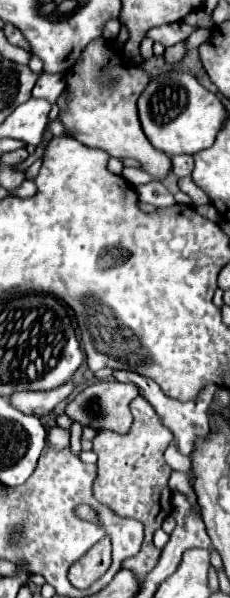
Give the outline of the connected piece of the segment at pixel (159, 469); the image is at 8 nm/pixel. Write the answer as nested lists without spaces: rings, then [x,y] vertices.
[[[141,396],[135,398],[131,402],[131,412],[135,416],[135,422],[129,430],[129,434],[121,436],[115,434],[111,430],[101,430],[97,432],[95,440],[93,440],[93,452],[99,456],[99,472],[93,484],[93,496],[109,506],[117,516],[123,518],[135,518],[139,522],[143,522],[145,526],[145,540],[143,546],[139,550],[139,554],[135,554],[133,558],[127,558],[123,562],[123,568],[133,570],[135,574],[139,574],[139,578],[143,578],[145,574],[149,574],[159,558],[161,558],[161,550],[155,548],[153,544],[153,532],[161,528],[166,517],[166,511],[163,504],[171,503],[171,489],[169,488],[169,476],[171,470],[163,458],[173,434],[169,434],[169,430],[165,430],[161,418],[157,418],[153,406],[149,406],[149,402],[145,402]]]

